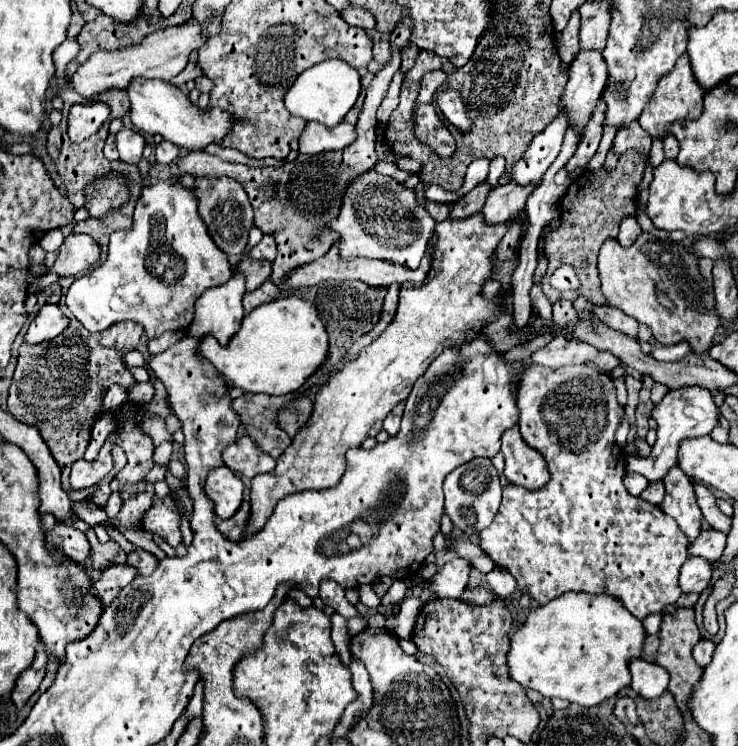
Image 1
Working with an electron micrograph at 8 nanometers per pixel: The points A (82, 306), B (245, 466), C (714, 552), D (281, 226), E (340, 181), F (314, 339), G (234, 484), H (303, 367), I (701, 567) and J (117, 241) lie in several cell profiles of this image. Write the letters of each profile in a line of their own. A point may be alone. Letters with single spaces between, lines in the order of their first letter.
A J
B
C
D E
F H
G
I

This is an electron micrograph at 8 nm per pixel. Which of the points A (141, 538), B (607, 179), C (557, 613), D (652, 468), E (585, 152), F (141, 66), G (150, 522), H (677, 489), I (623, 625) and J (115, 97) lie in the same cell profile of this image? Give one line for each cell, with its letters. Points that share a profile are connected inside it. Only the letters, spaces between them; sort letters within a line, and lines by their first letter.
A
B
C I
D
E
F
G
H
J

